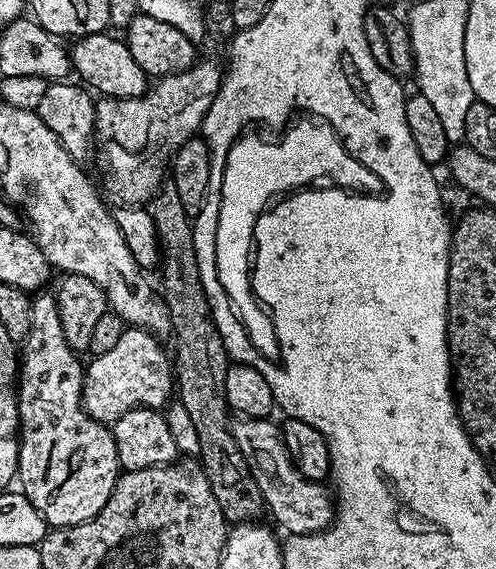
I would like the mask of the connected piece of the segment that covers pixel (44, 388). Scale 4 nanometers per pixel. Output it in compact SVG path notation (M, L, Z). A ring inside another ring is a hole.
M42 291L32 300L32 327L20 345L20 376L18 378L18 476L20 492L40 511L47 526L79 525L102 510L112 495L120 476L114 434L107 426L86 414L82 405L82 374L84 361L64 339L60 327L58 299L53 292Z

